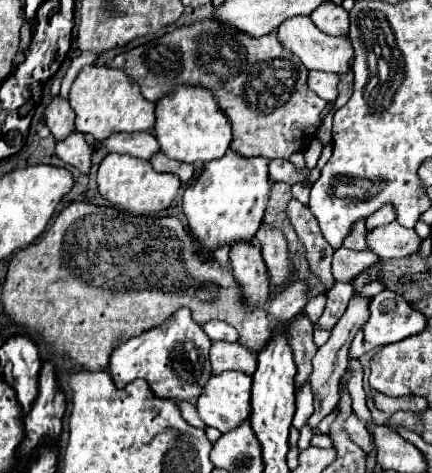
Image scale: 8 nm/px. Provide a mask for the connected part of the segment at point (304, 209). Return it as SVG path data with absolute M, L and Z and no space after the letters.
M291 198L287 204L287 218L295 228L299 242L305 246L305 258L311 274L323 284L325 290L331 290L335 284L331 274L331 258L335 250L325 242L309 206Z

